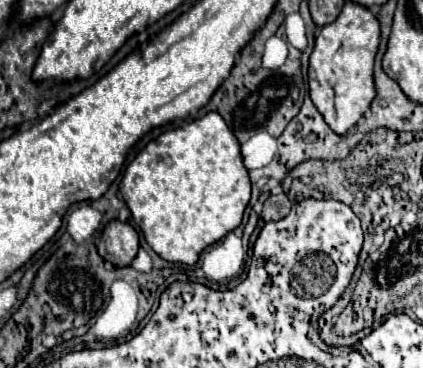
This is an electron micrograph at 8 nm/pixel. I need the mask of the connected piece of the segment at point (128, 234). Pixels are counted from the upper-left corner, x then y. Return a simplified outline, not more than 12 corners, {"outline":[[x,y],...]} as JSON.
{"outline":[[111,220],[97,250],[113,266],[129,266],[139,250],[131,224]]}

